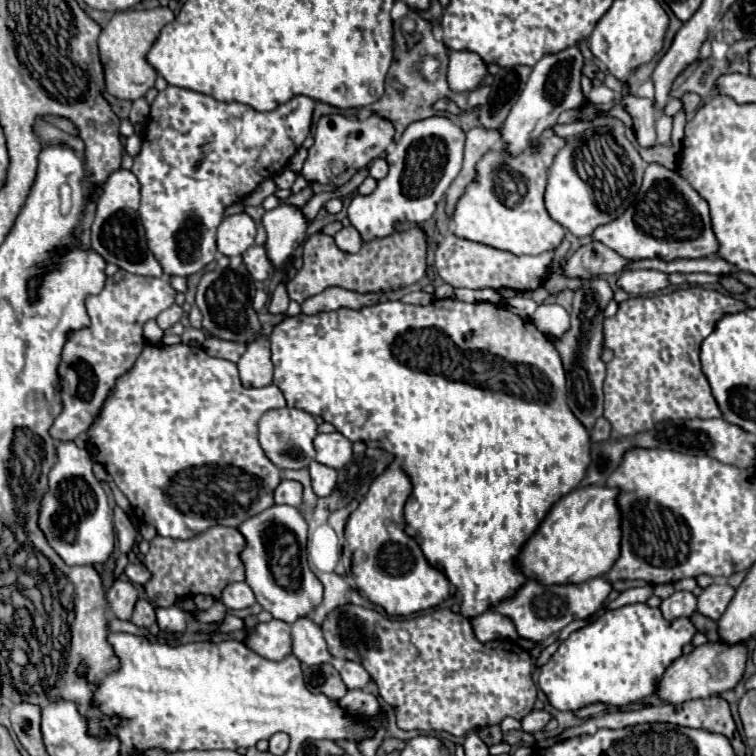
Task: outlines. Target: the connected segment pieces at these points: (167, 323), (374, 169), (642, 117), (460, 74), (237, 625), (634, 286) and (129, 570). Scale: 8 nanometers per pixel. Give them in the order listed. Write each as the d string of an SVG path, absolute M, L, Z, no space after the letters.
M171 305L169 309L165 309L165 311L157 317L157 325L159 325L163 331L167 331L171 325L175 325L175 323L181 319L181 315L183 315L183 309L181 309L179 305Z
M375 159L371 165L369 165L369 175L373 179L383 179L387 175L387 161L385 159Z
M627 91L621 95L623 107L633 117L633 131L637 135L637 141L641 147L655 147L657 135L655 135L655 103L651 99L641 99L635 95L627 95Z
M453 51L449 55L447 81L453 91L473 91L485 81L487 75L487 65L479 59L479 55L471 55L471 51Z
M227 615L223 625L219 627L219 633L235 633L235 631L241 631L245 627L245 621L235 617L235 615Z
M625 269L617 279L617 287L629 295L653 293L667 285L667 275L653 269Z
M129 563L127 567L125 567L125 575L129 577L129 581L131 583L139 583L139 585L143 585L143 583L147 583L149 581L149 577L151 577L151 573L145 569L145 565L141 565L141 563Z

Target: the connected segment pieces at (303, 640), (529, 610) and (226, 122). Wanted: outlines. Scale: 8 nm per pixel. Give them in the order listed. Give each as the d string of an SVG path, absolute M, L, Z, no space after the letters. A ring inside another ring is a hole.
M299 619L291 625L293 637L293 655L305 665L333 663L331 653L327 651L321 627L309 619Z
M595 577L585 583L567 583L567 585L543 585L537 579L529 579L511 599L499 603L491 611L497 611L499 615L511 619L521 639L539 643L559 633L573 619L585 619L591 613L595 613L607 601L611 589L613 587L611 583L607 583L605 577Z
M167 87L159 91L151 105L147 131L143 135L141 153L133 159L133 175L141 183L141 223L147 233L149 249L159 259L167 275L189 277L209 265L217 255L215 233L223 221L225 207L243 201L255 187L269 177L275 177L287 167L291 155L301 147L311 131L311 115L315 101L303 95L293 97L275 111L259 113L249 105L217 101L191 89Z

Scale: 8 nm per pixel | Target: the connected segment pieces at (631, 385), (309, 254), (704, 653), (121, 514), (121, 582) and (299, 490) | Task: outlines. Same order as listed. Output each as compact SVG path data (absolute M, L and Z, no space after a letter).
M703 287L619 303L619 311L603 321L603 347L613 351L605 377L605 419L611 423L611 437L635 435L667 419L723 417L701 371L699 347L721 317L745 309L743 301Z
M419 227L405 233L393 233L389 237L363 243L361 251L355 255L343 253L335 245L333 237L325 233L315 233L305 241L303 267L287 283L287 293L289 299L303 303L307 297L313 297L333 285L355 293L383 293L383 291L409 287L425 275L427 269L425 257L427 257L427 241L425 241L425 233Z
M705 643L695 647L689 655L681 655L671 667L665 671L657 693L661 699L669 703L683 703L689 699L699 699L699 697L709 697L709 695L719 695L723 691L733 689L745 673L745 663L747 663L747 647L743 643Z
M115 507L115 515L113 515L113 523L115 523L115 531L117 531L117 539L119 539L119 551L121 553L129 553L135 547L135 527L131 525L129 517L125 515L125 511L121 511L119 507Z
M117 579L107 591L107 607L117 619L125 619L125 621L131 619L137 599L139 599L137 589L125 579Z
M283 479L279 483L279 487L275 489L275 503L279 505L291 505L291 507L299 507L303 499L303 487L297 481L287 481Z

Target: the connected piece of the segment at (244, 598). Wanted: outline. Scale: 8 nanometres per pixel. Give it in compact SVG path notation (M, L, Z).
M231 583L229 587L225 587L221 601L229 609L247 609L257 603L257 599L247 583Z

